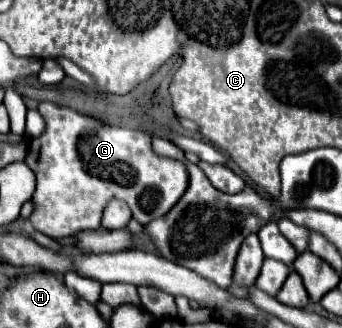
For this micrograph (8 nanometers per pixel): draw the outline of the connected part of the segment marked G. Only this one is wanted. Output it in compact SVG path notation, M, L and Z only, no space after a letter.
M51 101L39 103L39 113L47 121L47 131L41 137L33 139L33 141L41 143L37 161L33 163L33 141L31 141L29 155L27 155L25 163L37 175L37 189L33 195L35 211L29 217L29 221L35 229L43 231L45 235L49 235L53 239L61 239L61 237L71 237L79 231L97 229L101 225L103 207L107 205L107 201L111 197L119 197L119 199L127 201L133 217L141 225L147 225L153 219L165 215L171 209L171 205L175 205L179 201L179 197L183 195L183 191L187 187L185 165L181 161L157 155L151 147L149 133L139 131L139 129L113 127L113 125L107 125L107 123L95 119L95 117L81 115L69 107L61 107L61 105L51 103Z

